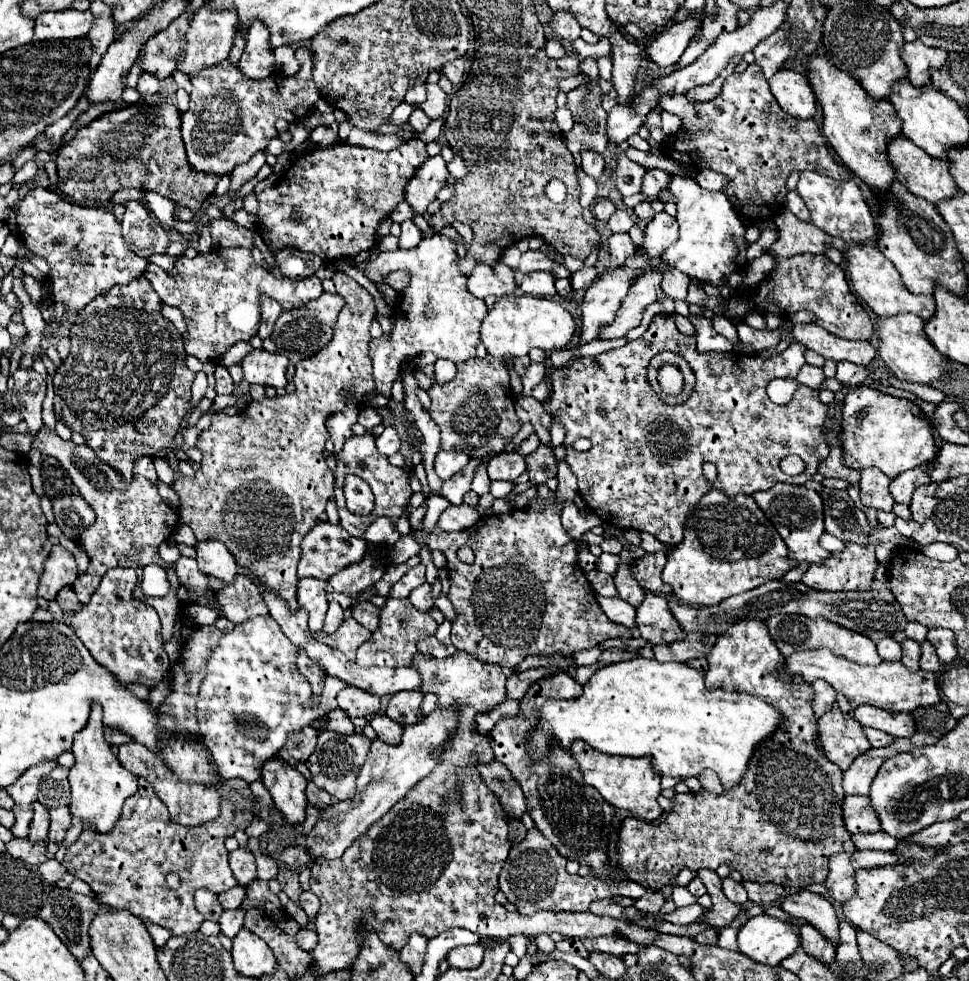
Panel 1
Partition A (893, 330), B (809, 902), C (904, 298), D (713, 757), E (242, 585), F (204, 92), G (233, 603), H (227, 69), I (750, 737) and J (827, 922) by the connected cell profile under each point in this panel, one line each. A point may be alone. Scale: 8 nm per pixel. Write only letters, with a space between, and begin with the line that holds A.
A
B J
C
D I
E G
F H

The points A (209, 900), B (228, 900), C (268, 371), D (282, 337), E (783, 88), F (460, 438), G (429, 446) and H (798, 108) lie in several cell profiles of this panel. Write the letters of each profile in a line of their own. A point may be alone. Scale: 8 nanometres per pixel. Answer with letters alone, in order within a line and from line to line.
A
B
C
D
E H
F
G

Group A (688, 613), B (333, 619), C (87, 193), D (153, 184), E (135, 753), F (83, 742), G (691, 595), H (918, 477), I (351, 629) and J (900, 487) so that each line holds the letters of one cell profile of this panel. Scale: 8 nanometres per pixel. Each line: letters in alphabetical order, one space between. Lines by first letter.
A
B
C D
E
F
G
H J
I

